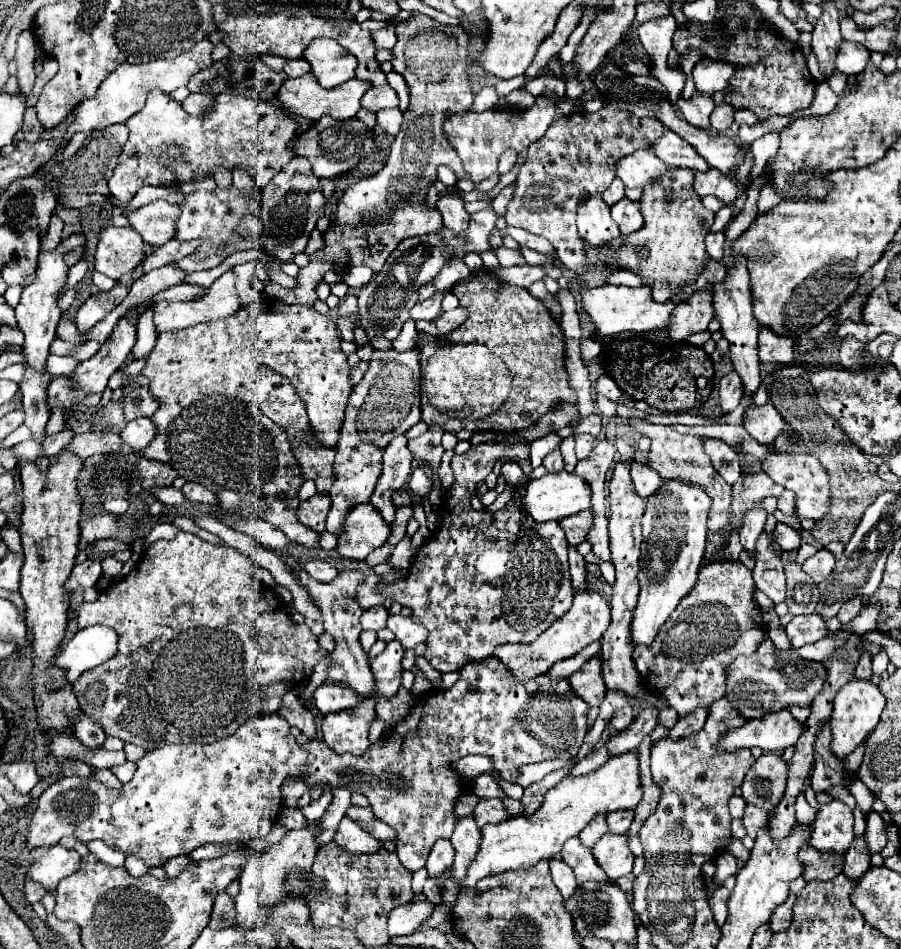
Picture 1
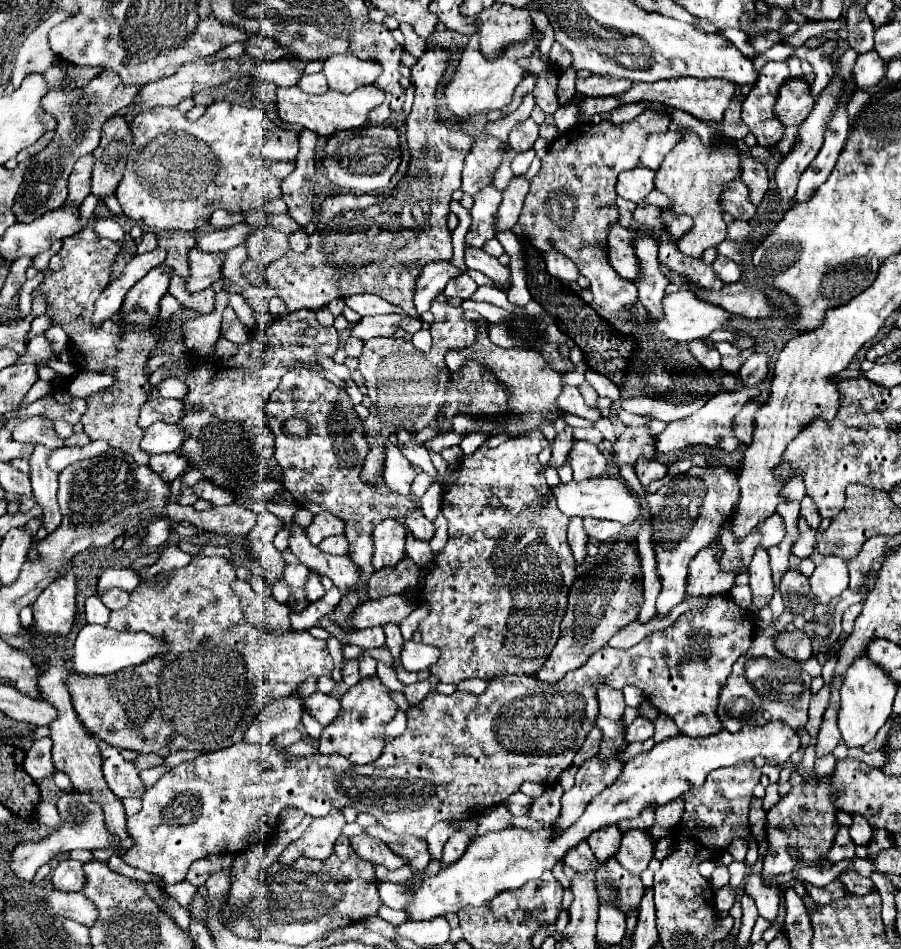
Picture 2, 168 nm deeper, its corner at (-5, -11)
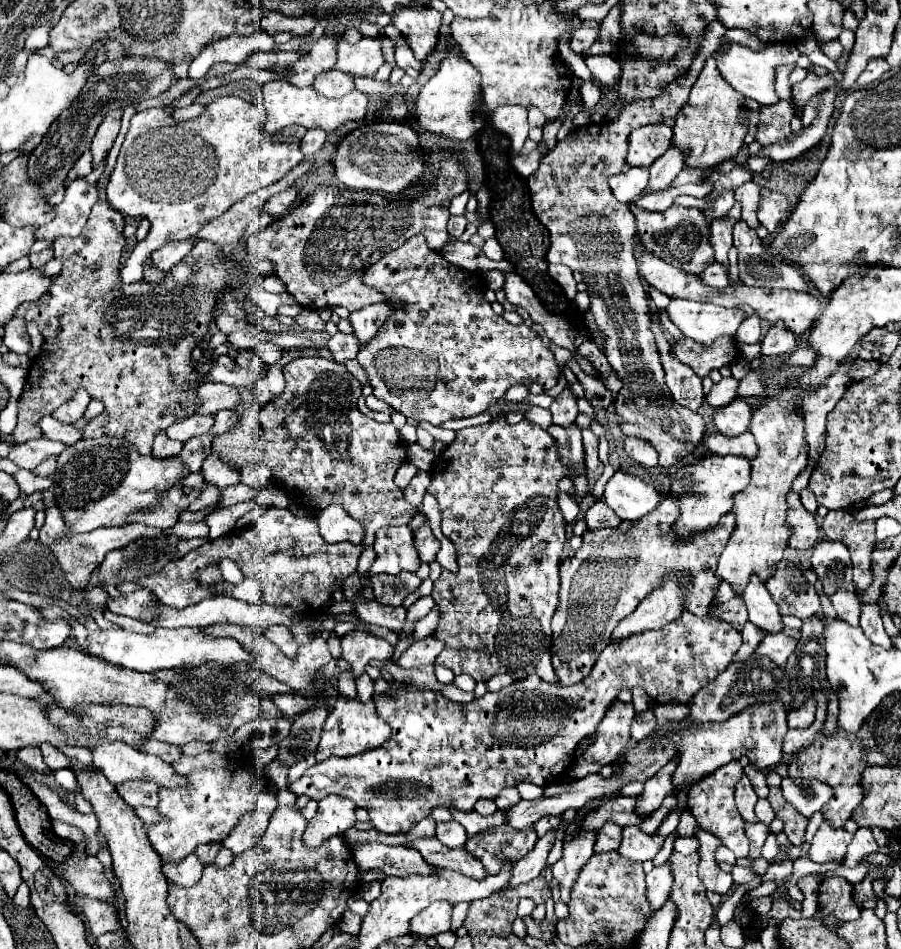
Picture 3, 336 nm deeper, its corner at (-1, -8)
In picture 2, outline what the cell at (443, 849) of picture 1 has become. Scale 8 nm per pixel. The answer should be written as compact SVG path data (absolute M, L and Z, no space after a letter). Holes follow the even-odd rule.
M455 832L447 840L447 844L443 848L443 860L441 860L441 864L443 866L455 864L459 860L459 856L463 856L463 852L467 850L467 844L469 844L469 836L465 836L463 832Z

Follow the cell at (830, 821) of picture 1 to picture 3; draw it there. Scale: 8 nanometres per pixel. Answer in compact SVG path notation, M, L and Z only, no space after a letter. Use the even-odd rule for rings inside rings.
M823 821L817 835L811 841L809 857L815 863L827 863L827 861L841 861L847 853L847 845L851 843L851 833L847 833L843 827L831 827L829 821Z

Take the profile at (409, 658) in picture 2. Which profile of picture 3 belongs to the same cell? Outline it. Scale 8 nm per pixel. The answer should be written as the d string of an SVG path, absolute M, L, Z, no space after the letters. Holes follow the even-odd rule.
M425 637L421 641L415 641L397 661L399 667L403 669L419 669L425 665L433 665L435 657L443 651L443 641L435 639L435 637Z

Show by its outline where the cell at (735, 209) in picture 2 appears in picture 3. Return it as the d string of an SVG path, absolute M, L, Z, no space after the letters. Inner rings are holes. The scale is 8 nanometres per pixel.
M747 181L745 185L741 185L737 189L737 201L743 207L743 221L751 227L757 229L759 221L757 221L757 209L759 209L759 201L761 201L761 185L755 181Z

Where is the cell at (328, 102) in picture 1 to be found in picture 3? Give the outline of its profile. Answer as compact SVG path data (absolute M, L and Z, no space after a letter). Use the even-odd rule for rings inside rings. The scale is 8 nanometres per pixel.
M277 69L279 77L263 85L263 97L265 97L265 111L267 111L267 123L265 131L267 135L281 133L287 125L303 125L303 127L323 127L323 131L331 133L337 131L345 123L357 123L363 121L367 115L367 95L359 93L357 89L351 91L347 97L341 99L327 99L319 95L313 87L295 87L287 81L283 75L283 69Z

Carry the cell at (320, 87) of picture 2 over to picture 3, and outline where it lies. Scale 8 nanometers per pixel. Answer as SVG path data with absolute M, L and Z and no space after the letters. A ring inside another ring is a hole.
M327 71L317 77L313 87L325 97L343 97L353 91L353 75L343 71Z

